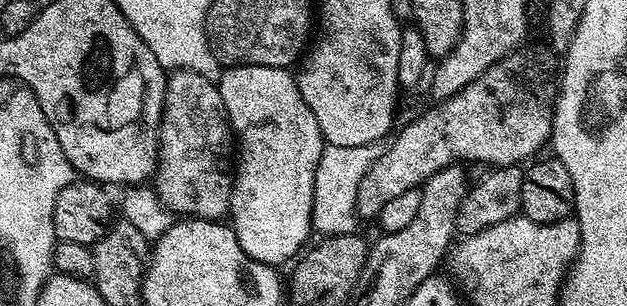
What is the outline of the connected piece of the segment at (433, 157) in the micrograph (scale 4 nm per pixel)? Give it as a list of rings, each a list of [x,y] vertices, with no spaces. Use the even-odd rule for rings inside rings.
[[[520,46],[489,66],[489,70],[469,82],[465,90],[453,94],[447,100],[432,103],[428,112],[421,113],[396,136],[391,145],[388,143],[377,162],[369,166],[369,174],[361,178],[361,186],[357,189],[356,217],[363,219],[364,216],[365,219],[374,221],[392,198],[405,194],[405,190],[419,188],[426,180],[433,178],[437,170],[445,170],[451,164],[472,160],[475,164],[487,164],[486,166],[519,166],[524,163],[522,160],[530,161],[539,154],[534,152],[541,151],[543,147],[546,149],[555,117],[557,57],[550,47],[527,47]]]

